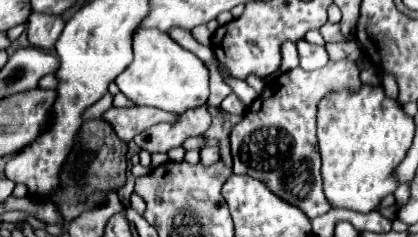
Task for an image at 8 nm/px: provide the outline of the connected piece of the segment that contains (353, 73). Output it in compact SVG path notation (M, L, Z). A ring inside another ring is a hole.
M330 60L324 68L312 72L298 66L270 80L246 110L242 122L232 128L230 144L234 174L248 174L264 182L276 196L300 206L310 218L328 212L332 206L322 192L320 154L316 144L316 106L324 94L342 86L360 86L360 70L352 60Z

